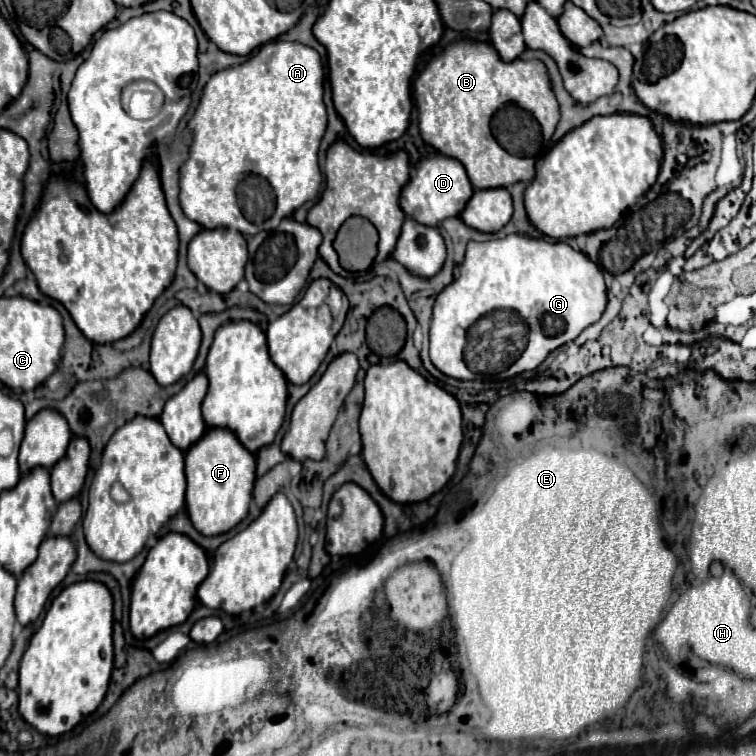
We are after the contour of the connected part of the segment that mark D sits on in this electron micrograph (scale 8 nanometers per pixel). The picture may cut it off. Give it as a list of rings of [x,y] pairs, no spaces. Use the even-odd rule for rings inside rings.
[[[434,154],[421,159],[416,165],[416,175],[402,189],[400,209],[410,219],[414,219],[422,225],[438,227],[444,219],[458,217],[464,211],[464,207],[472,195],[474,195],[474,189],[470,185],[470,179],[466,175],[464,165],[452,157]]]

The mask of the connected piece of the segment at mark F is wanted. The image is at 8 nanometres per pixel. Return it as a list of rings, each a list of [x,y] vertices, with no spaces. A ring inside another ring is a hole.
[[[208,429],[206,435],[184,453],[186,457],[186,511],[202,535],[220,535],[236,527],[246,515],[252,501],[256,479],[256,459],[244,449],[228,429]]]

